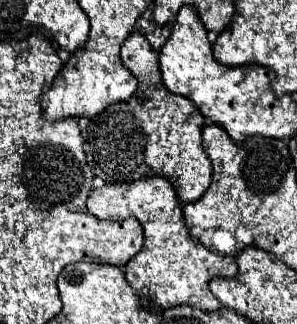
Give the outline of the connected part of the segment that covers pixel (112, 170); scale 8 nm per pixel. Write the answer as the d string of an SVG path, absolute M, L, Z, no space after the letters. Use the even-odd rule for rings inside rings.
M134 31L124 41L120 57L122 57L124 67L138 79L138 89L130 101L110 105L110 109L104 109L98 117L90 119L90 125L84 131L84 153L86 153L88 165L92 167L94 175L102 177L108 185L138 181L138 179L146 179L146 177L154 177L154 175L166 177L174 185L178 199L182 203L198 201L212 181L212 163L202 149L204 117L198 113L198 107L190 99L186 99L182 95L174 95L166 89L166 85L162 85L158 57L150 49L148 41L138 31Z

